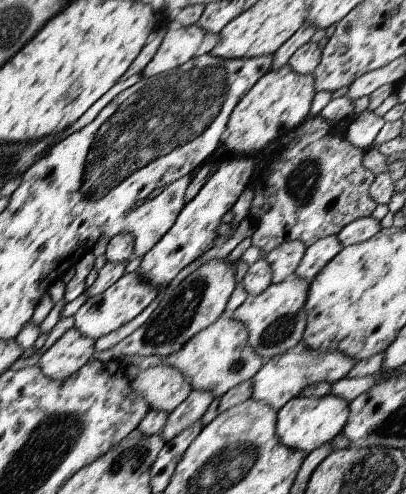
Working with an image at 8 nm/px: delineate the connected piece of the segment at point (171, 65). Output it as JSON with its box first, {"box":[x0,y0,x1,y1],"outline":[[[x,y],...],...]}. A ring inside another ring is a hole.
{"box":[141,24,218,78],"outline":[[[174,24],[167,29],[165,39],[141,77],[150,78],[182,67],[188,60],[212,52],[217,41],[218,33],[210,34],[197,25],[181,27]]]}

